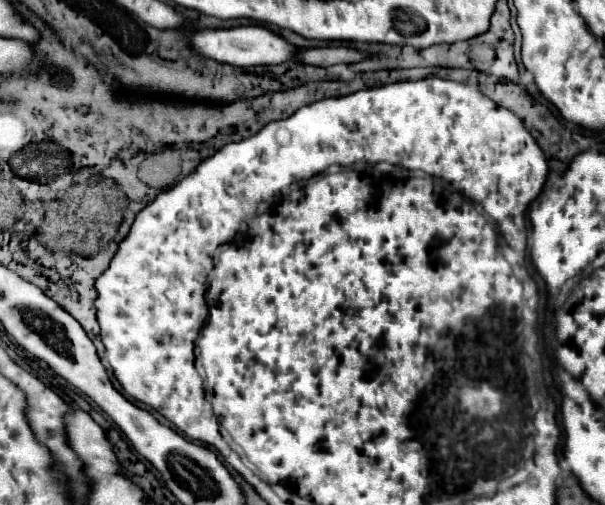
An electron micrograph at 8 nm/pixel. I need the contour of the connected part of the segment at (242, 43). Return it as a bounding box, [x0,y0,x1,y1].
[190,26,298,66]

